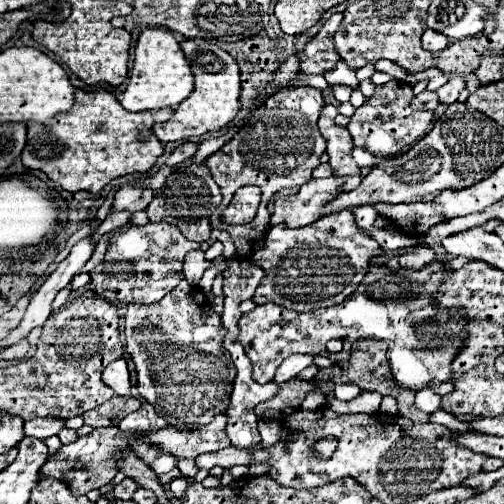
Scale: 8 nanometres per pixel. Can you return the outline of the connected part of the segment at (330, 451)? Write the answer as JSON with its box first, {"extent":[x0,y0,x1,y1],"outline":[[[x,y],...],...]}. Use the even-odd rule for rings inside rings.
{"extent":[314,437,338,457],"outline":[[[332,437],[332,439],[320,439],[316,445],[314,445],[314,451],[318,457],[328,457],[328,455],[334,455],[334,449],[338,447],[338,441]]]}

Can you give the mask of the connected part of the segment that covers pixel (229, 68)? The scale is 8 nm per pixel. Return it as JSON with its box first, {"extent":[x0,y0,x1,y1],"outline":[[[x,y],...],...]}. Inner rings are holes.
{"extent":[154,39,240,143],"outline":[[[194,39],[180,41],[180,47],[182,47],[182,51],[184,51],[184,55],[192,67],[192,73],[194,73],[194,91],[188,99],[184,99],[176,107],[170,121],[154,123],[154,133],[162,143],[186,141],[190,137],[218,131],[224,125],[228,125],[240,109],[240,103],[238,103],[240,71],[238,71],[236,61],[216,45],[212,45],[210,49],[202,49]]]}

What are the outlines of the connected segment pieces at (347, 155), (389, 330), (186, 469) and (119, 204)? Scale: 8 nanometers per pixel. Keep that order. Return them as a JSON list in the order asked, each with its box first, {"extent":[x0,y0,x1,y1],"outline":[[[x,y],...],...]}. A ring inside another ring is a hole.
[{"extent":[318,105,360,191],"outline":[[[326,105],[318,119],[318,129],[328,141],[326,153],[330,157],[330,165],[334,169],[334,177],[342,177],[344,185],[342,191],[352,191],[360,185],[360,169],[352,161],[352,139],[346,127],[340,127],[334,123],[334,117],[338,115],[338,109],[334,105]]]},{"extent":[238,257,468,391],"outline":[[[438,257],[422,269],[400,267],[398,271],[390,271],[386,265],[370,265],[362,283],[342,305],[310,313],[288,311],[272,303],[254,307],[238,321],[238,343],[252,361],[252,377],[258,383],[272,381],[278,365],[292,353],[318,353],[326,355],[330,361],[345,361],[350,357],[352,344],[358,339],[380,339],[388,345],[392,377],[402,387],[418,391],[422,387],[450,381],[452,361],[468,337],[464,309],[434,307],[436,293],[450,275],[452,269]],[[332,339],[342,342],[340,353],[330,353],[326,349],[326,343]]]},{"extent":[177,459,199,478],"outline":[[[181,459],[177,466],[180,469],[182,476],[188,478],[194,478],[199,470],[197,465],[195,465],[195,461],[192,459]]]},{"extent":[114,179,152,211],"outline":[[[134,179],[130,183],[126,183],[124,187],[120,187],[116,191],[116,197],[114,197],[114,211],[122,211],[122,209],[128,209],[128,211],[142,211],[148,207],[148,203],[152,201],[152,189],[150,187],[142,187],[140,185],[140,179]]]}]

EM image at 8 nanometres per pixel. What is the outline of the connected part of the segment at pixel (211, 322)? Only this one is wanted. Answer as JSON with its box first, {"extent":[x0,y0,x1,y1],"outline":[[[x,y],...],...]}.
{"extent":[124,279,236,431],"outline":[[[184,279],[154,305],[126,305],[124,327],[126,349],[136,363],[138,393],[154,405],[156,413],[164,417],[170,427],[180,431],[198,429],[202,425],[208,425],[218,413],[226,413],[236,369],[228,351],[222,347],[226,330],[222,326],[220,315],[210,309],[204,293],[198,287],[192,287]]]}

